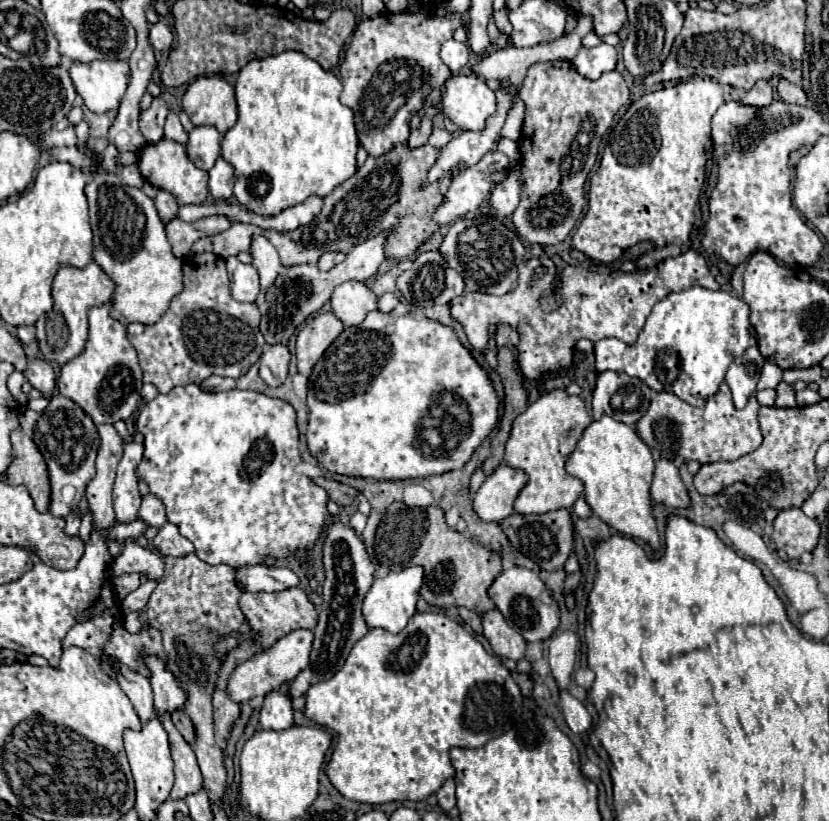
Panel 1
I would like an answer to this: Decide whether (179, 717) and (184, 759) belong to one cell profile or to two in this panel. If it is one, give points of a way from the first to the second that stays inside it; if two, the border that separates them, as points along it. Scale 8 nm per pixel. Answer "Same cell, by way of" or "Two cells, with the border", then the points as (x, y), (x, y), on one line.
Two cells, with the border (171, 715), (172, 722), (178, 729), (178, 732), (180, 732), (181, 737), (184, 737), (184, 740), (193, 747)

